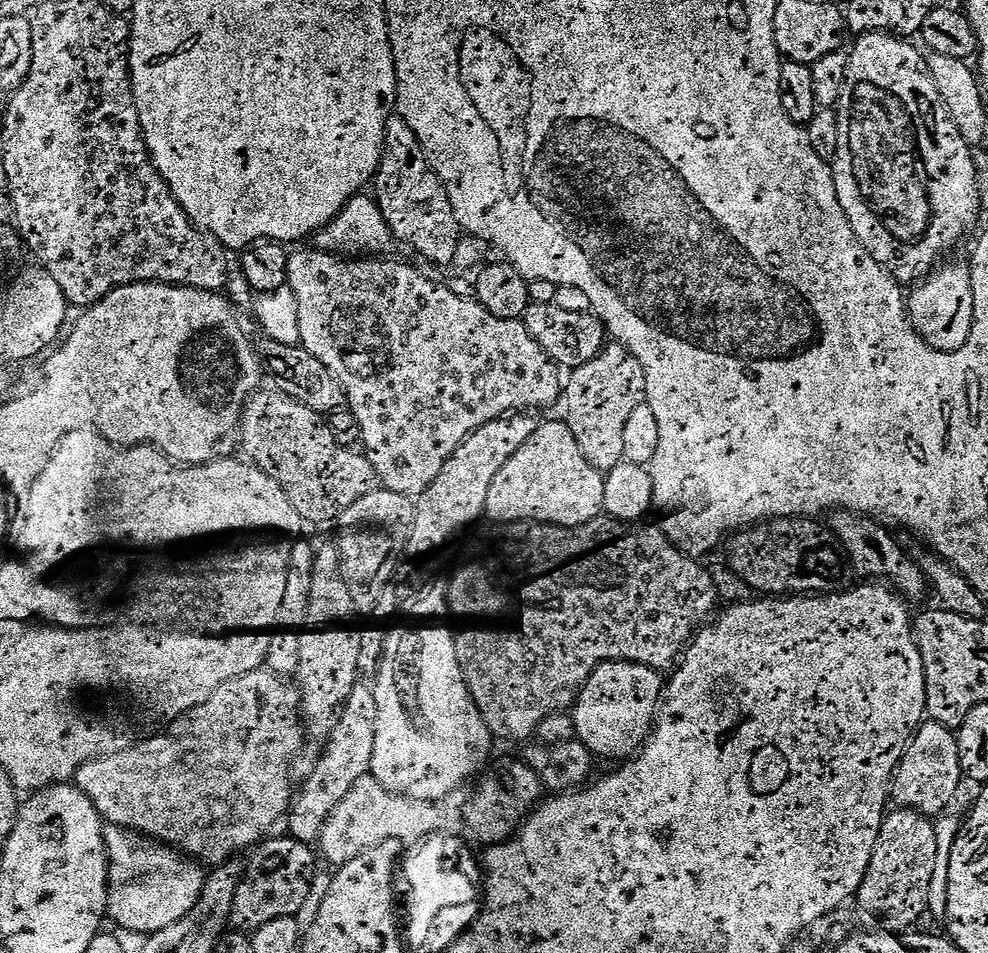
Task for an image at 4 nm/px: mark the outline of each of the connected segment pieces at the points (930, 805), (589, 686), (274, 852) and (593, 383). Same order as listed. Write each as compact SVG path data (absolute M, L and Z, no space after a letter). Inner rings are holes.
M935 722L921 724L912 738L908 753L894 777L894 800L900 806L916 809L929 818L936 818L951 805L962 777L956 732Z
M608 660L605 664L599 664L594 674L590 674L590 678L576 697L576 703L570 713L574 726L577 727L580 743L587 746L593 757L605 756L608 760L623 762L635 757L643 748L648 737L652 735L653 728L656 727L658 713L662 707L662 693L666 688L666 680L660 676L663 675L657 669L625 660Z
M265 839L247 857L238 894L234 894L231 923L249 934L266 926L266 922L274 922L274 918L299 917L300 911L313 899L310 888L318 873L317 853L300 840L271 839Z
M612 342L600 351L598 358L571 369L569 376L572 377L566 380L566 423L578 438L586 459L599 472L613 472L618 465L625 463L626 421L640 404L645 403L648 394L642 362L638 362L623 344Z

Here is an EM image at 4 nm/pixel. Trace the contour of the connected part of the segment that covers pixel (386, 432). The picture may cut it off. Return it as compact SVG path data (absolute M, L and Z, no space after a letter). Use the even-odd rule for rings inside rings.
M293 251L288 258L286 286L298 302L300 344L307 352L314 354L314 358L318 358L318 362L322 362L322 366L326 366L326 370L330 370L330 374L334 374L334 378L338 378L338 382L344 387L347 407L352 409L354 418L358 418L360 444L368 461L374 466L383 487L403 496L418 497L424 493L426 486L430 486L430 482L434 482L434 478L438 478L438 474L442 474L442 466L446 466L450 454L454 454L454 450L458 450L458 446L462 446L462 442L466 442L466 438L474 434L474 430L486 426L486 422L494 422L500 416L536 410L532 408L548 408L559 396L561 399L561 365L552 360L540 343L532 337L523 319L498 318L481 306L479 300L475 298L467 300L466 297L459 296L454 289L423 276L418 269L411 268L400 260L345 258L331 252L311 251L296 253Z

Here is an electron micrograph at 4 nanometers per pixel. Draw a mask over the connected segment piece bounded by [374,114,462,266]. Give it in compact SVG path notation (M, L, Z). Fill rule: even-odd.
M395 114L386 122L384 153L374 177L375 188L374 199L397 241L409 244L418 255L425 256L434 264L455 265L462 229L454 214L454 206L444 183L428 165L424 148L414 130L410 130L402 117Z

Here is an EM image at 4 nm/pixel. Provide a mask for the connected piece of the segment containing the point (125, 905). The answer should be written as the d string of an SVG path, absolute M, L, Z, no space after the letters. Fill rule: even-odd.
M117 824L105 827L104 841L108 855L107 915L116 928L161 932L194 910L204 889L206 872L193 857Z

